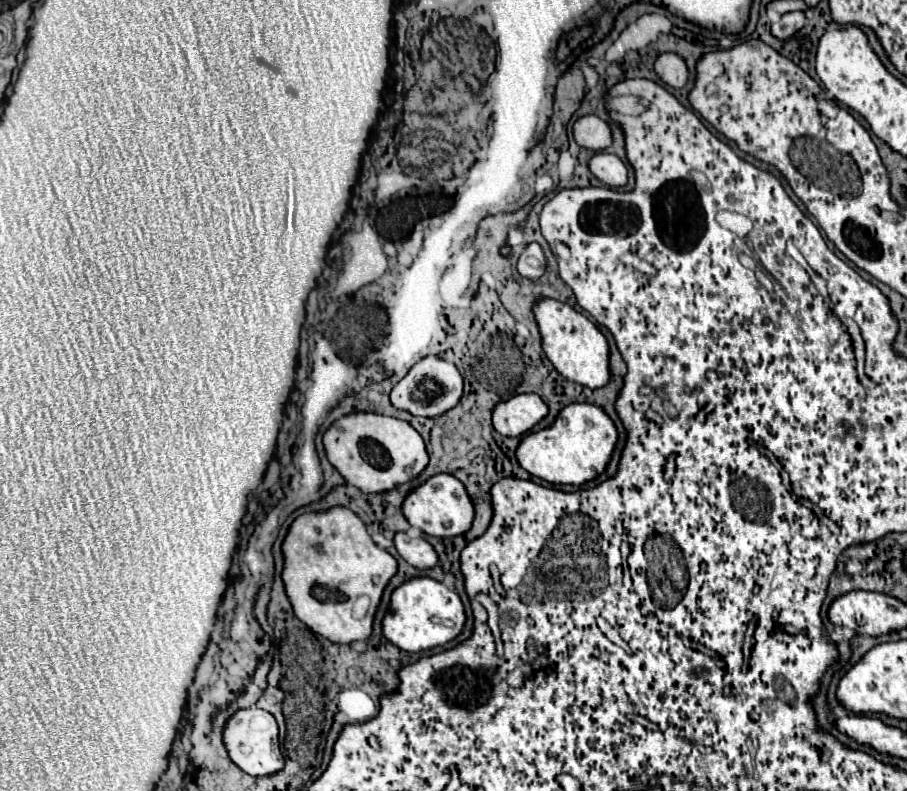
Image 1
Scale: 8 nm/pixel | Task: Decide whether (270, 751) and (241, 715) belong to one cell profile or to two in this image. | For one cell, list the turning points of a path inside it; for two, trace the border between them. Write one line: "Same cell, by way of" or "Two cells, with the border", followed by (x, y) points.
Same cell, by way of (251, 733)

